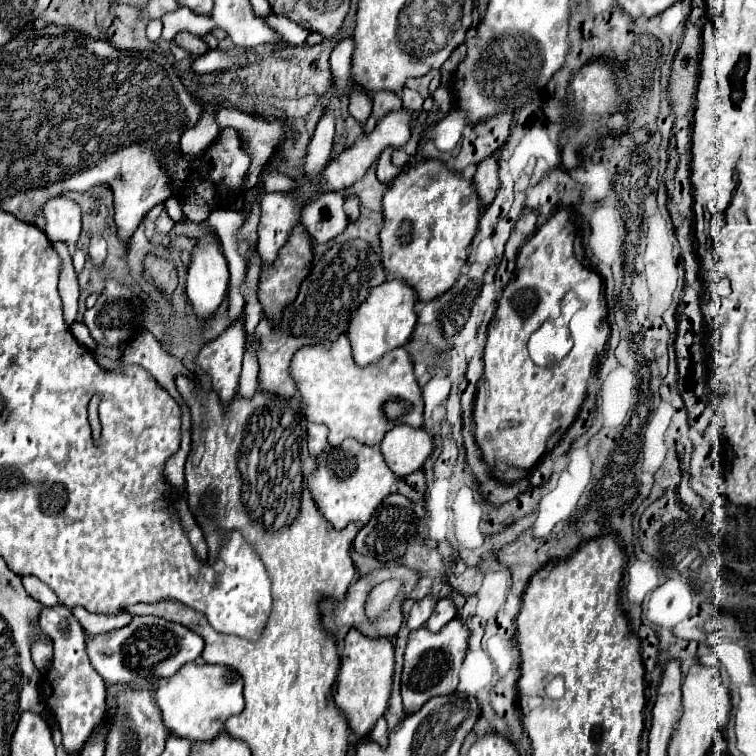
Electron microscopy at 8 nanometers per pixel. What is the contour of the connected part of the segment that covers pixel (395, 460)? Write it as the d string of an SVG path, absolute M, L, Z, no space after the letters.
M395 426L381 440L381 454L399 478L417 472L431 452L433 438L423 428Z

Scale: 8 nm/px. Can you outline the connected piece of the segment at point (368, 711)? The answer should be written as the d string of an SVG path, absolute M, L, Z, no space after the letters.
M351 628L341 648L341 668L337 676L335 704L345 712L355 734L367 736L375 722L385 714L393 682L393 644L389 638L367 638Z

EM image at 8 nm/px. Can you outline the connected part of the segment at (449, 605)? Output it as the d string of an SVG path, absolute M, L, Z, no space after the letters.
M441 598L437 600L435 608L433 608L433 614L431 618L427 620L427 630L431 632L439 632L449 620L453 620L457 616L457 610L455 610L455 604L451 598Z

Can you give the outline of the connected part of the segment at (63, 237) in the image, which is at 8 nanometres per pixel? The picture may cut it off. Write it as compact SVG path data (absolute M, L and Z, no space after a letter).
M55 196L45 204L45 234L51 242L75 244L81 234L81 208L69 196Z

